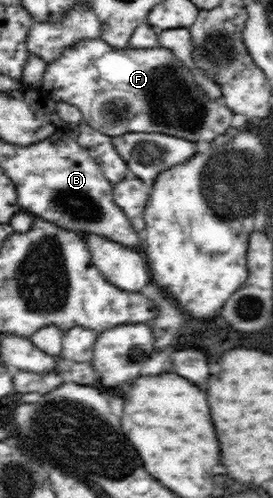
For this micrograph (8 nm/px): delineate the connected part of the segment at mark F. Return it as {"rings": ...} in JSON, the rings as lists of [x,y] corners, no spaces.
{"rings":[[[100,38],[75,40],[73,45],[64,47],[56,58],[46,63],[39,90],[55,103],[65,102],[75,106],[83,114],[88,126],[110,138],[136,132],[161,133],[192,142],[212,142],[230,128],[234,116],[222,101],[204,100],[190,70],[184,68],[167,48],[160,46],[116,49]]]}

